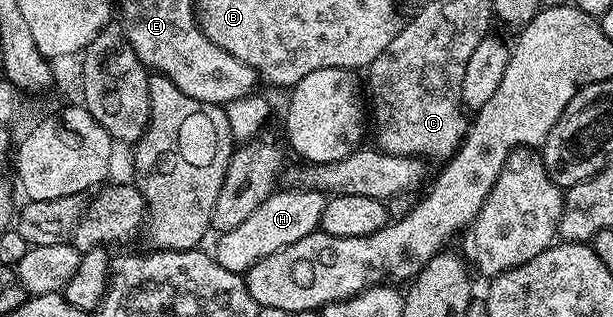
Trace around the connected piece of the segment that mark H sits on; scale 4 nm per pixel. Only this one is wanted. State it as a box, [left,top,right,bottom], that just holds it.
[212,189,327,275]

